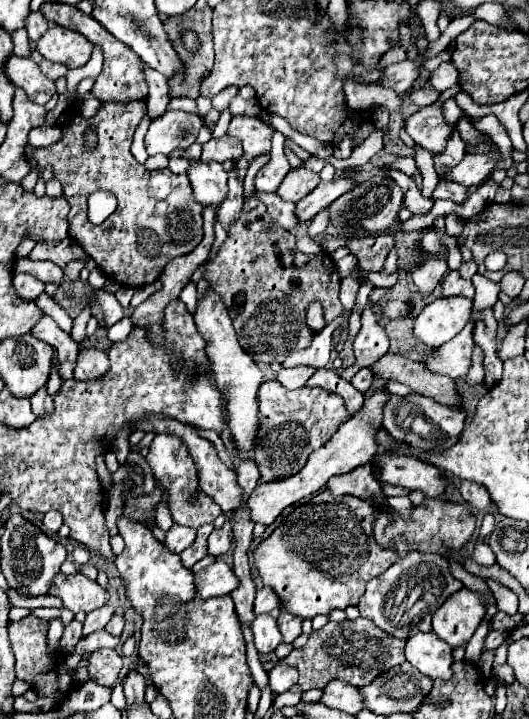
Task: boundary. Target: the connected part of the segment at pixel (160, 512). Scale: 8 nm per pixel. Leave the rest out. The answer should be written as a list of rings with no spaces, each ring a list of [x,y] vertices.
[[[166,493],[163,494],[160,503],[158,503],[156,508],[156,522],[158,527],[162,529],[162,531],[168,531],[174,523],[172,523],[172,517],[168,515],[168,495]]]

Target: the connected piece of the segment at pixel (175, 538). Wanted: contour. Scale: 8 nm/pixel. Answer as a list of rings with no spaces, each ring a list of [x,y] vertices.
[[[174,525],[168,533],[166,533],[166,541],[164,545],[172,551],[172,553],[182,553],[186,547],[190,547],[196,539],[196,529],[194,527],[182,527],[182,525]]]

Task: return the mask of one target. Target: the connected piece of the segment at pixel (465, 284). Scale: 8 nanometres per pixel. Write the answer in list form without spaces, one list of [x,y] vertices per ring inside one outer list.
[[[448,271],[444,275],[444,279],[442,279],[442,295],[444,297],[458,297],[458,295],[462,295],[462,297],[472,299],[474,297],[474,287],[472,287],[472,283],[468,279],[462,279],[458,275],[458,271]]]

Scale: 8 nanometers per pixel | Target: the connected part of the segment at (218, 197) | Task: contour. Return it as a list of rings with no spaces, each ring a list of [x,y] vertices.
[[[192,161],[188,167],[188,179],[194,189],[196,201],[202,205],[220,205],[228,193],[228,175],[216,161]]]

